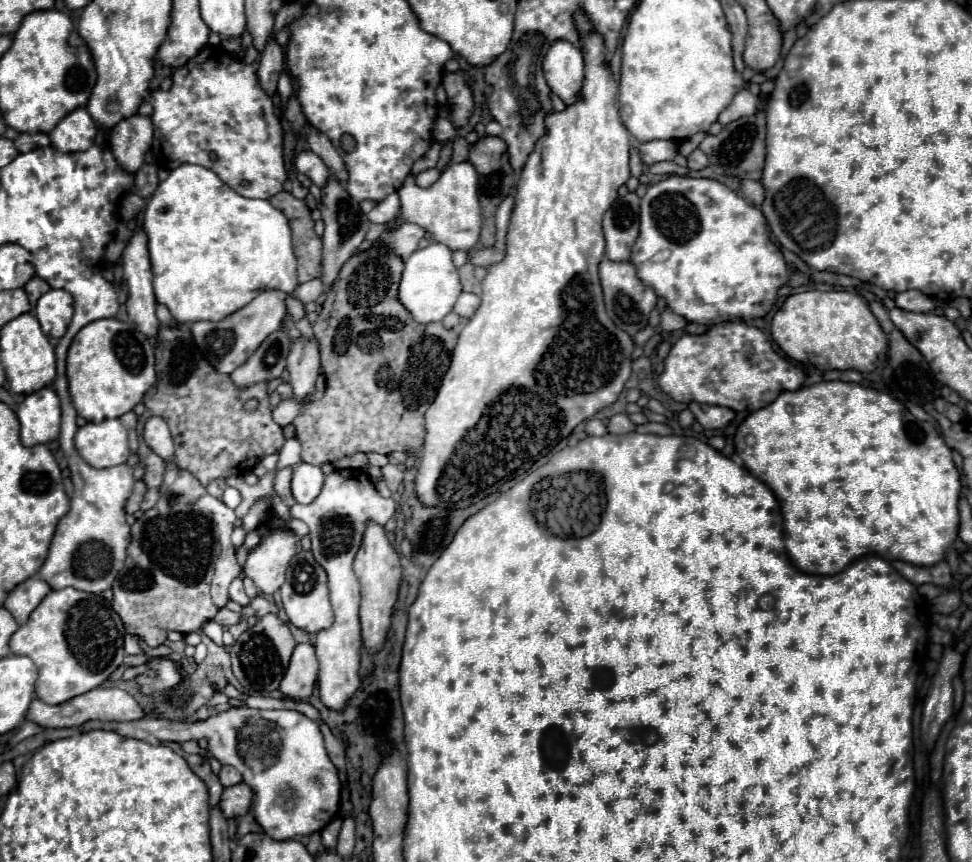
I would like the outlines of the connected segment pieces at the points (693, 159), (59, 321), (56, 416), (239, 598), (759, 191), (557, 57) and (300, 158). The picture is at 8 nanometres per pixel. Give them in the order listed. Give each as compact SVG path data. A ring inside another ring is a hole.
M694 150L690 156L688 156L688 168L690 170L702 170L708 166L708 160L706 156L700 152L700 150Z
M50 290L46 292L36 308L34 314L40 322L40 328L50 338L62 338L70 320L72 320L72 296L66 290Z
M52 388L28 394L16 414L22 426L20 438L24 446L48 444L58 438L62 411L60 400Z
M236 578L236 580L230 584L230 600L238 602L240 606L246 606L246 604L250 604L250 598L244 594L242 580L240 580L240 578Z
M744 180L740 190L742 190L742 194L744 194L752 204L756 204L756 206L762 204L762 200L764 200L764 188L762 188L760 182L756 182L756 180Z
M566 40L554 42L542 68L552 92L560 96L566 106L578 102L578 94L584 84L584 56L578 48Z
M302 150L296 154L294 158L294 166L300 174L306 174L316 186L326 184L326 176L330 174L328 166L322 162L322 158L318 158L312 150Z

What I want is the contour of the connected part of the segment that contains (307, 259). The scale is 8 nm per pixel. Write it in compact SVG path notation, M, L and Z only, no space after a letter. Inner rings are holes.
M276 194L270 202L290 220L294 254L298 258L298 280L308 282L322 276L322 240L314 234L314 222L304 200L292 194Z

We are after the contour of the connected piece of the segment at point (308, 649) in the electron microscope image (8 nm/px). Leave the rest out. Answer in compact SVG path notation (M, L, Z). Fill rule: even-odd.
M298 644L294 648L290 666L280 682L280 692L294 700L308 700L318 680L318 660L312 644Z

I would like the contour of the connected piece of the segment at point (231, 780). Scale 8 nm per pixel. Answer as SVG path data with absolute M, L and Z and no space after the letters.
M222 766L222 770L220 770L220 782L222 782L222 786L228 788L228 786L234 786L234 784L240 784L242 776L240 776L240 772L236 768Z

